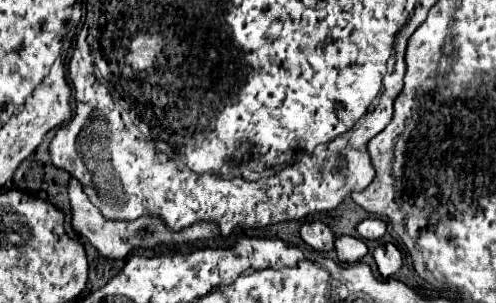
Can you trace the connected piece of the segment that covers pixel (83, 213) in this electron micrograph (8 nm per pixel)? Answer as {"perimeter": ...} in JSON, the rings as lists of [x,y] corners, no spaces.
{"perimeter":[[[75,178],[69,180],[67,194],[69,194],[69,202],[71,202],[71,226],[73,226],[73,230],[79,236],[83,236],[85,240],[89,240],[97,248],[97,252],[107,260],[121,260],[135,248],[155,248],[159,244],[181,244],[181,242],[195,242],[195,240],[219,236],[219,226],[213,224],[211,220],[201,220],[199,224],[193,224],[191,228],[183,228],[179,232],[171,232],[167,228],[167,224],[163,224],[163,220],[159,220],[159,216],[141,216],[139,220],[125,220],[125,222],[107,220],[107,218],[103,218],[99,208],[95,208],[87,200],[83,186]]]}

